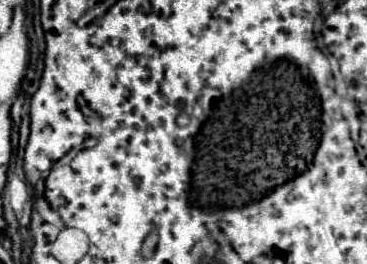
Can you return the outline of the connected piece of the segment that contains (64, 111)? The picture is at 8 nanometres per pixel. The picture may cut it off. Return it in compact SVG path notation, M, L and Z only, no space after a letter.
M39 86L39 90L33 94L31 102L31 136L29 144L25 148L25 154L31 154L31 166L25 166L25 174L31 184L39 180L39 174L43 170L51 170L51 166L61 160L71 148L81 146L85 138L89 136L103 136L99 134L99 118L85 118L81 116L81 110L77 106L79 92L75 86L63 86L63 88L51 88L51 86Z

